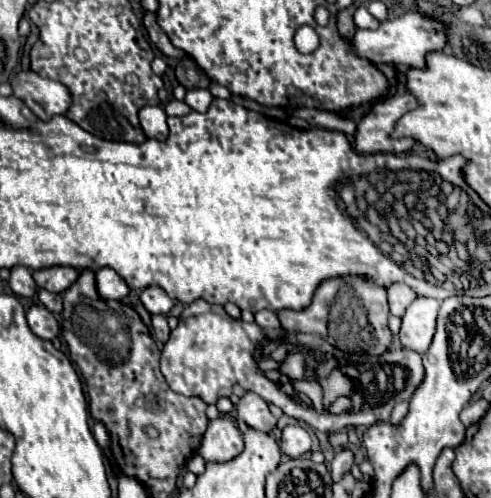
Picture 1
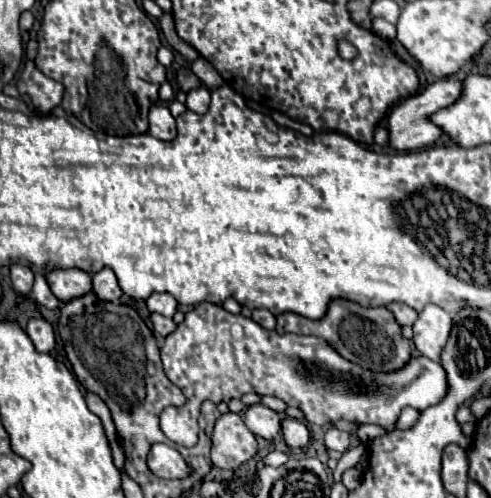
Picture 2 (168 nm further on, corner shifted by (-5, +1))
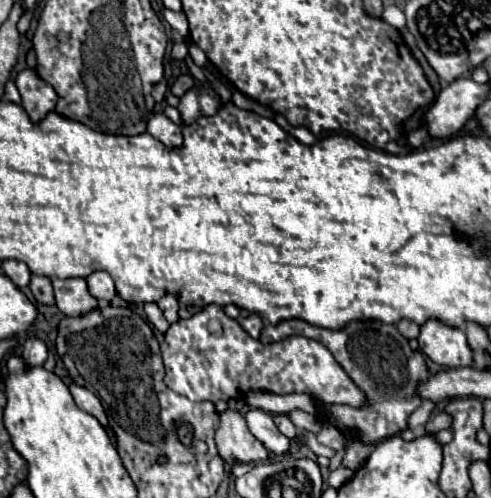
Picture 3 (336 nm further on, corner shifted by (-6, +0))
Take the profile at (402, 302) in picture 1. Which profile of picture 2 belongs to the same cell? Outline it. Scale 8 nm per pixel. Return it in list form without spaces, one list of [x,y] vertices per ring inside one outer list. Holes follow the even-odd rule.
[[[391,304],[389,310],[395,314],[395,320],[401,324],[401,326],[411,326],[415,320],[417,320],[417,312],[405,304]]]

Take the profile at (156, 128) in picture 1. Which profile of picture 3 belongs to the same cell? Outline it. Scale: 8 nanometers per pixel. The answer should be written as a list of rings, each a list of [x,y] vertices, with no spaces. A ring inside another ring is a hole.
[[[164,113],[152,115],[148,121],[148,133],[162,141],[166,147],[180,147],[182,145],[182,133],[176,123],[172,123]]]

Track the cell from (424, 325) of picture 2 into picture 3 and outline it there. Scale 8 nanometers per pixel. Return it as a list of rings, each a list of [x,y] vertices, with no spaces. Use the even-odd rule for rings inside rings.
[[[428,319],[418,335],[420,351],[442,367],[468,367],[472,351],[462,329],[454,329],[438,319]]]

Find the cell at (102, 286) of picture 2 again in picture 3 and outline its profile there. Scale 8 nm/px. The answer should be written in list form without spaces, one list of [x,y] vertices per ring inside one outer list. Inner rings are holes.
[[[96,271],[90,277],[86,277],[88,281],[88,289],[90,293],[98,299],[98,301],[112,301],[116,297],[116,289],[114,289],[114,281],[106,271]]]

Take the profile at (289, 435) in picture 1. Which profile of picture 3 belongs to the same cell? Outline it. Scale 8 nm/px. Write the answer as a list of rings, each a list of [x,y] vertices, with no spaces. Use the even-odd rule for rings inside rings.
[[[272,415],[276,427],[288,437],[288,439],[294,439],[298,435],[298,429],[294,427],[294,423],[288,419],[288,415]]]

